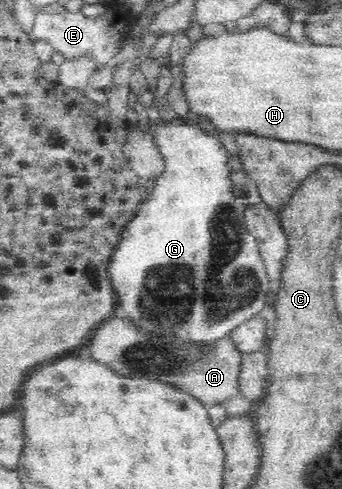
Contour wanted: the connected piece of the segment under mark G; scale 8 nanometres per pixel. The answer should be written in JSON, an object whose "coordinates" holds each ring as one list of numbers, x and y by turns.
{"coordinates":[[178,116,173,118,171,122,160,121,154,126,154,130,155,141,157,141,157,145,159,145,164,158,164,166,161,174,155,180,155,187,150,193,144,195,134,217,127,222,120,241,111,255,111,262,108,266,110,285,114,290,118,314,126,317,126,320,130,320,130,324,134,328,148,334,148,336,173,338,173,340,179,340,179,342,191,342,193,346,198,348,198,352,201,352,201,354,211,354,215,344,221,338,229,337,237,326,241,326,249,318,261,314,261,310,267,304,270,282,266,268,263,265,263,261,261,261,256,240,254,240,253,236,245,228,242,210,246,205,233,196,231,183,228,179,231,168,229,166,230,154,223,147,218,137,207,127,203,125,189,125,184,118]]}

